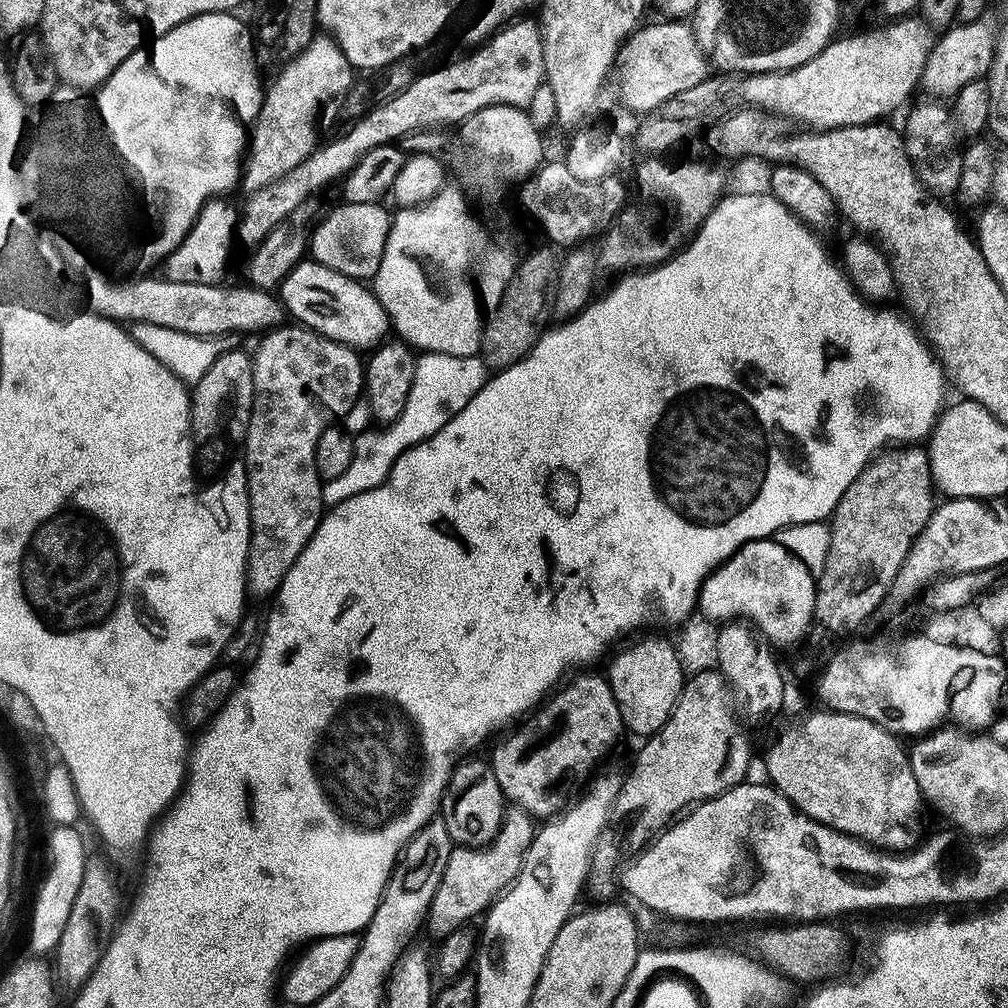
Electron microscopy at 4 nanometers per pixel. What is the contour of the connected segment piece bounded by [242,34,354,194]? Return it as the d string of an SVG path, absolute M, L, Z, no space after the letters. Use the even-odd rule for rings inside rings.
M327 34L313 36L298 55L287 61L276 81L267 85L260 113L250 132L250 147L242 168L242 188L248 194L282 179L321 143L320 127L337 119L341 100L354 81L352 63Z

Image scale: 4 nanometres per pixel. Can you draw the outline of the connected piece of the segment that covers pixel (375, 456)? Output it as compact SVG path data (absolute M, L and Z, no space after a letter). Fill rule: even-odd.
M437 352L423 353L417 359L414 370L414 382L410 386L410 394L406 398L406 406L402 406L402 414L398 414L396 420L383 426L372 426L365 432L360 432L354 436L352 442L352 457L350 466L346 466L343 474L338 474L338 478L324 480L322 484L322 495L325 505L341 504L346 502L346 498L354 498L363 492L374 490L390 474L396 459L406 450L410 450L414 445L420 444L423 440L429 440L450 418L454 418L478 394L480 387L490 375L490 369L479 355L474 356L451 356L450 354L438 354Z

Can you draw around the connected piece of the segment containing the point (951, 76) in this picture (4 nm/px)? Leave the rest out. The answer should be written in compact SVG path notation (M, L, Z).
M984 15L981 20L969 24L957 23L935 37L926 66L920 75L919 87L924 88L923 95L928 98L955 98L958 90L966 82L982 80L992 69L992 59L996 53L996 34L998 24L991 15Z

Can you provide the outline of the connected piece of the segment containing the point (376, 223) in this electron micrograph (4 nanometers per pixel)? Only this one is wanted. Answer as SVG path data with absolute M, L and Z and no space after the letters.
M340 202L340 205L324 221L321 219L311 229L311 259L355 280L371 281L382 262L388 232L392 229L392 216L383 206L384 204L380 202L374 204Z

